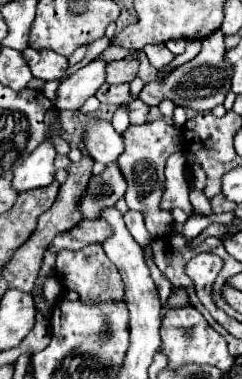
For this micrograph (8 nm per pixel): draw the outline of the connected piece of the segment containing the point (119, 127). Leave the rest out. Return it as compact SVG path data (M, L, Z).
M120 105L120 107L116 109L116 113L114 113L114 117L112 117L112 125L114 125L114 129L116 129L118 133L122 133L122 131L130 125L130 121L128 121L128 105Z

